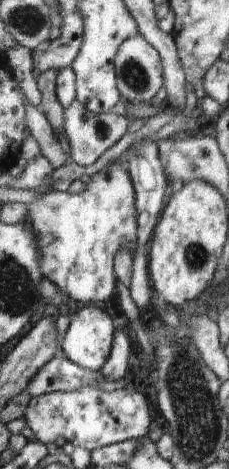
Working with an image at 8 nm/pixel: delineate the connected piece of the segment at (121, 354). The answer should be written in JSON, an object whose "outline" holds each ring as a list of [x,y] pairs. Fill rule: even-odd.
{"outline":[[[114,329],[114,340],[107,361],[101,367],[100,372],[105,381],[117,381],[123,379],[131,360],[129,335],[123,333],[123,329]]]}

